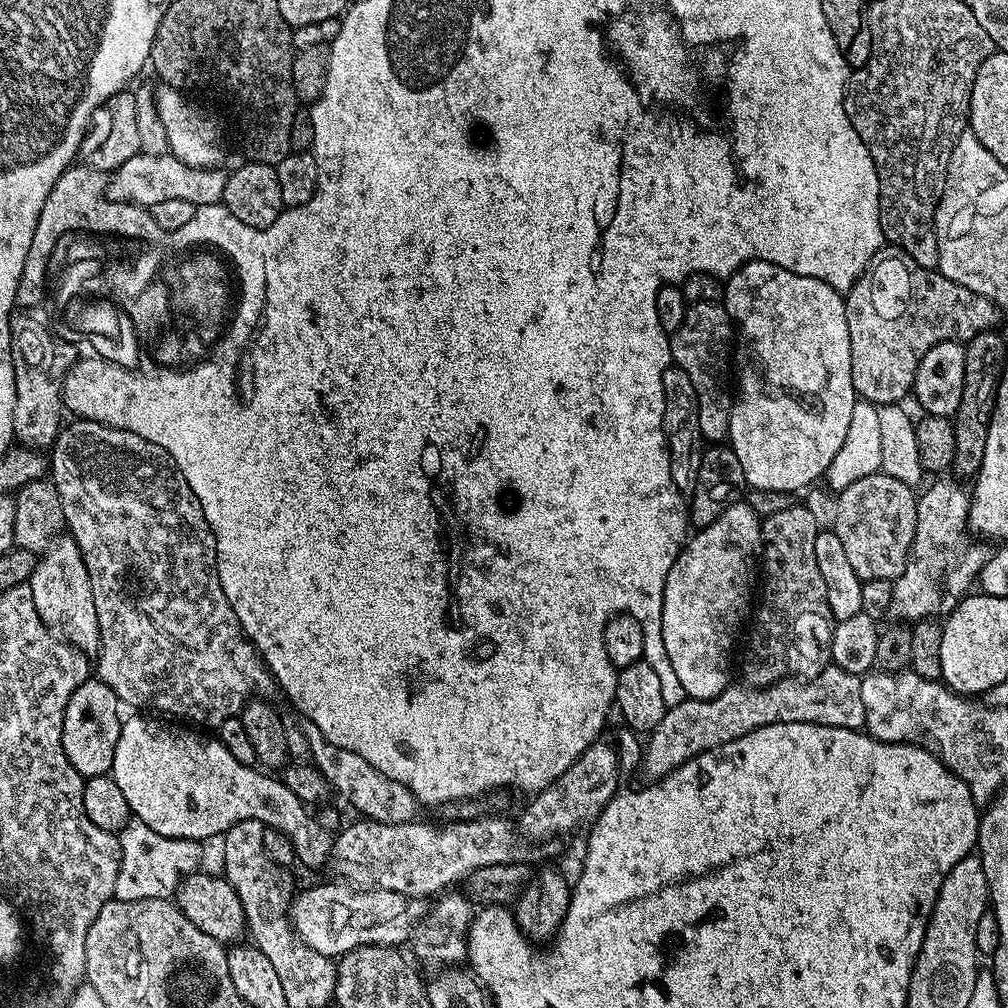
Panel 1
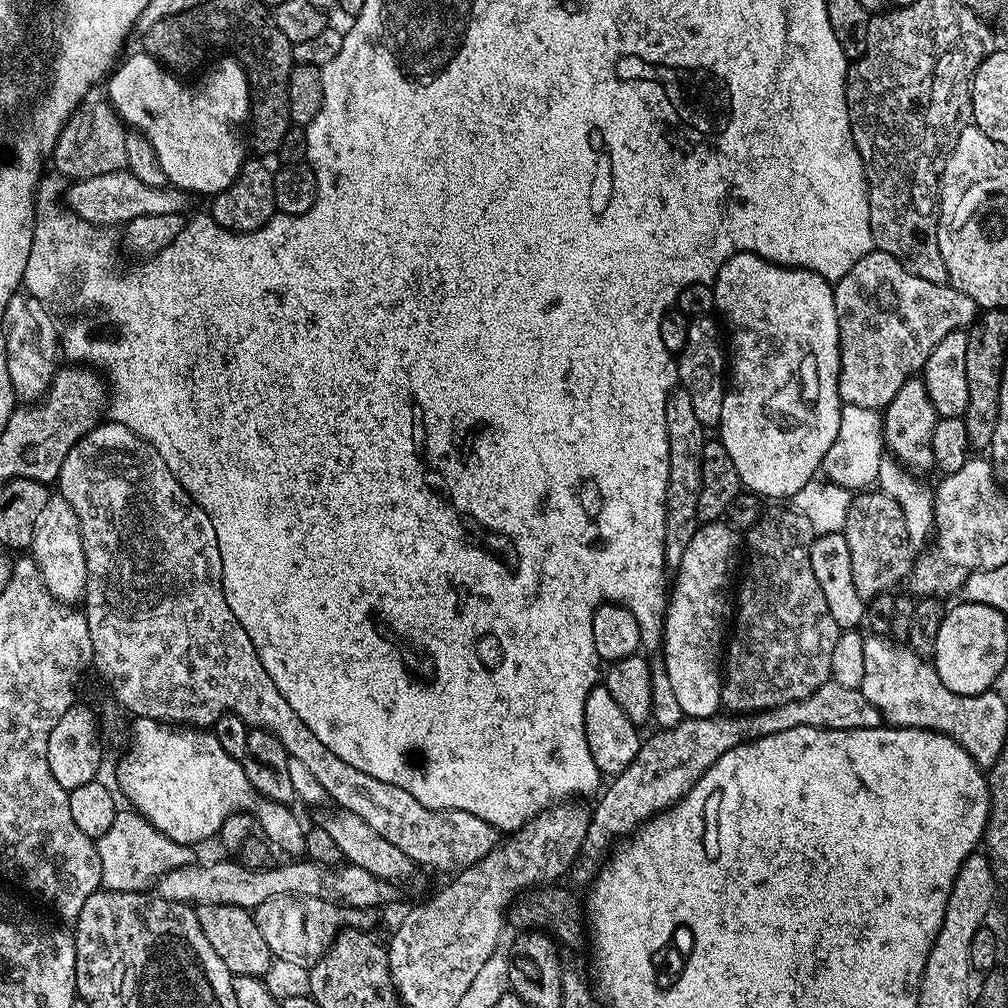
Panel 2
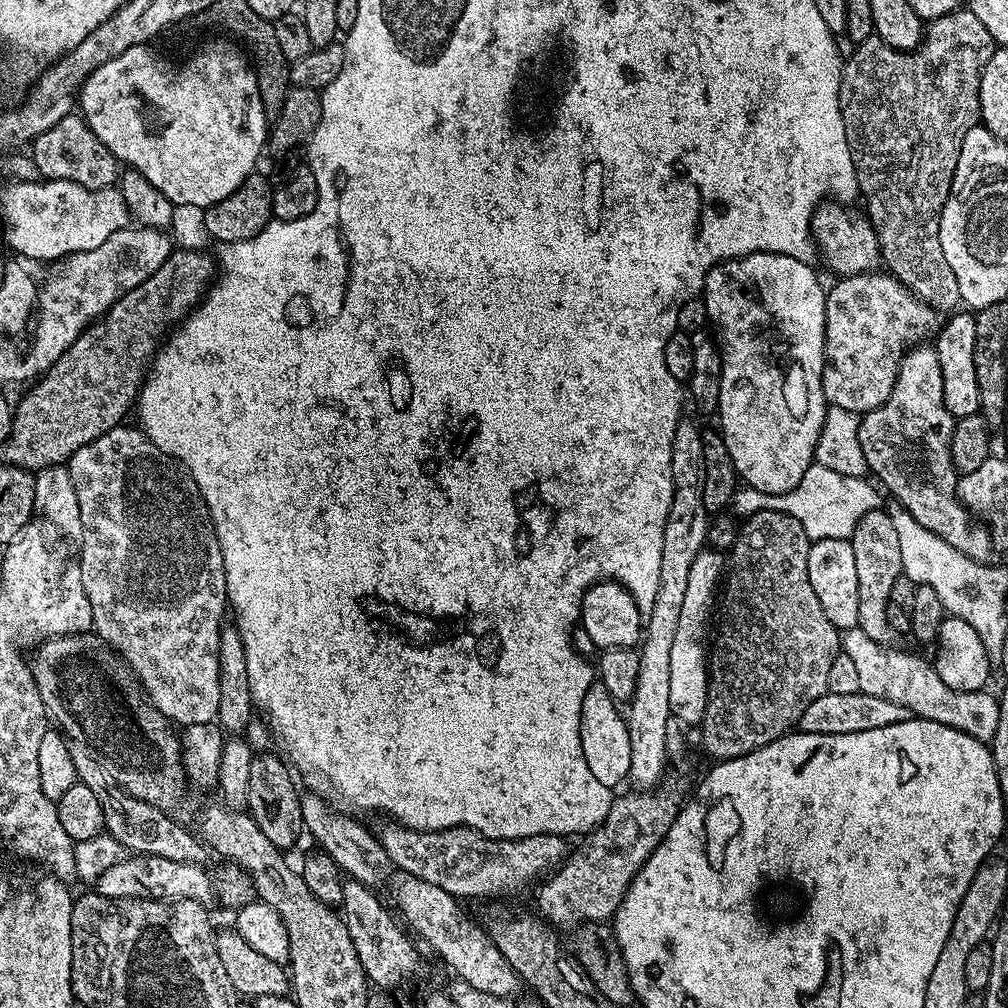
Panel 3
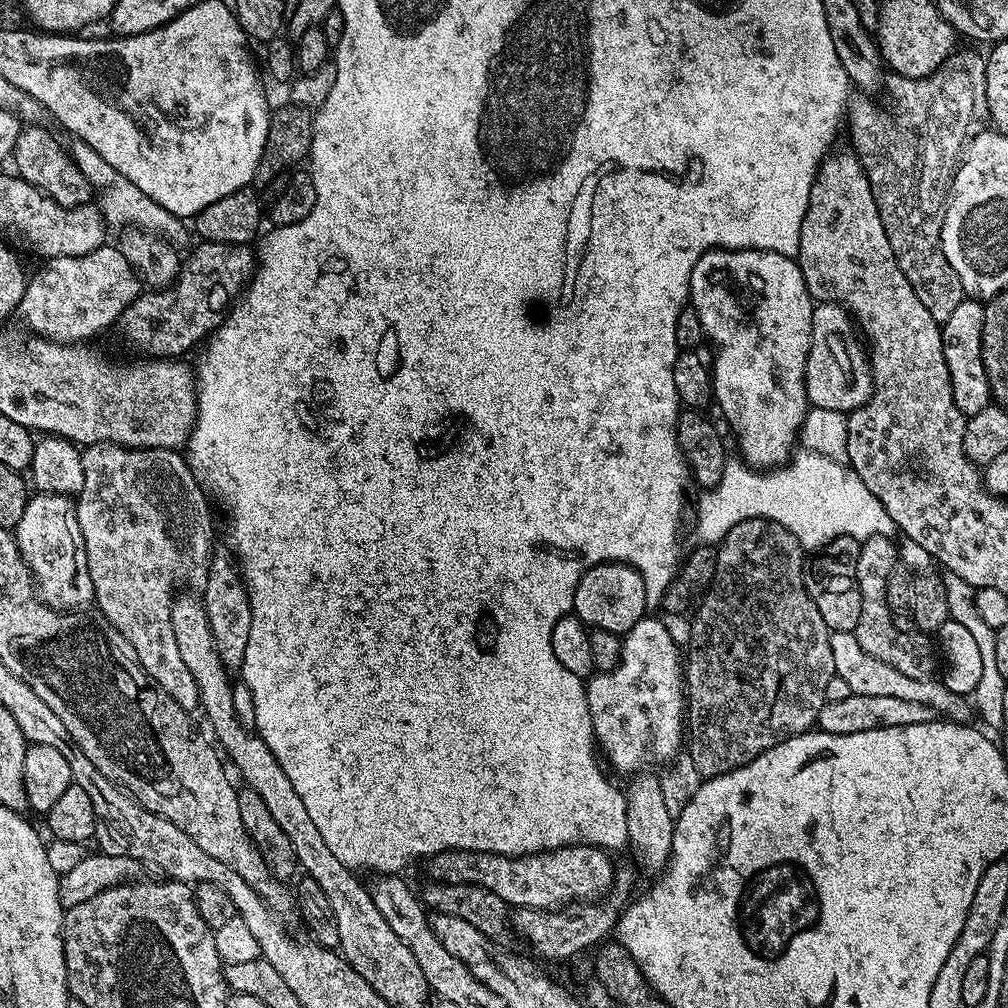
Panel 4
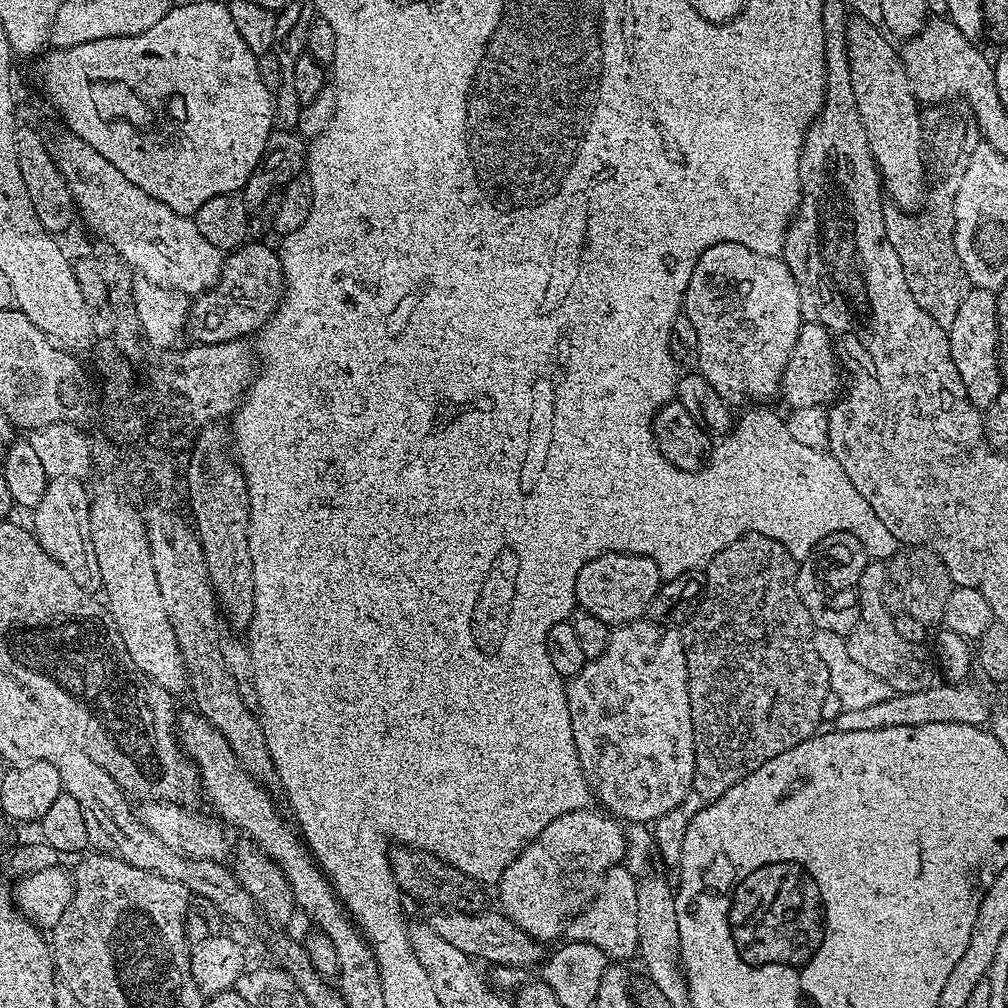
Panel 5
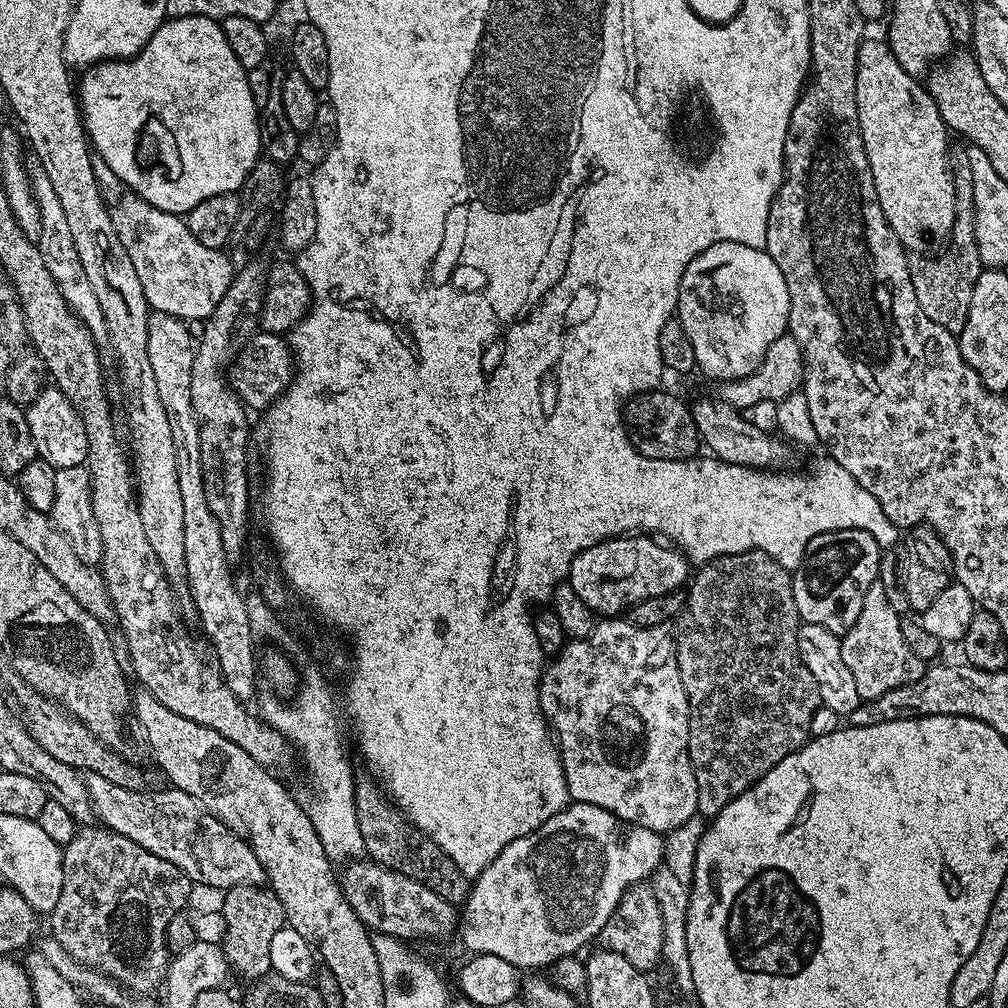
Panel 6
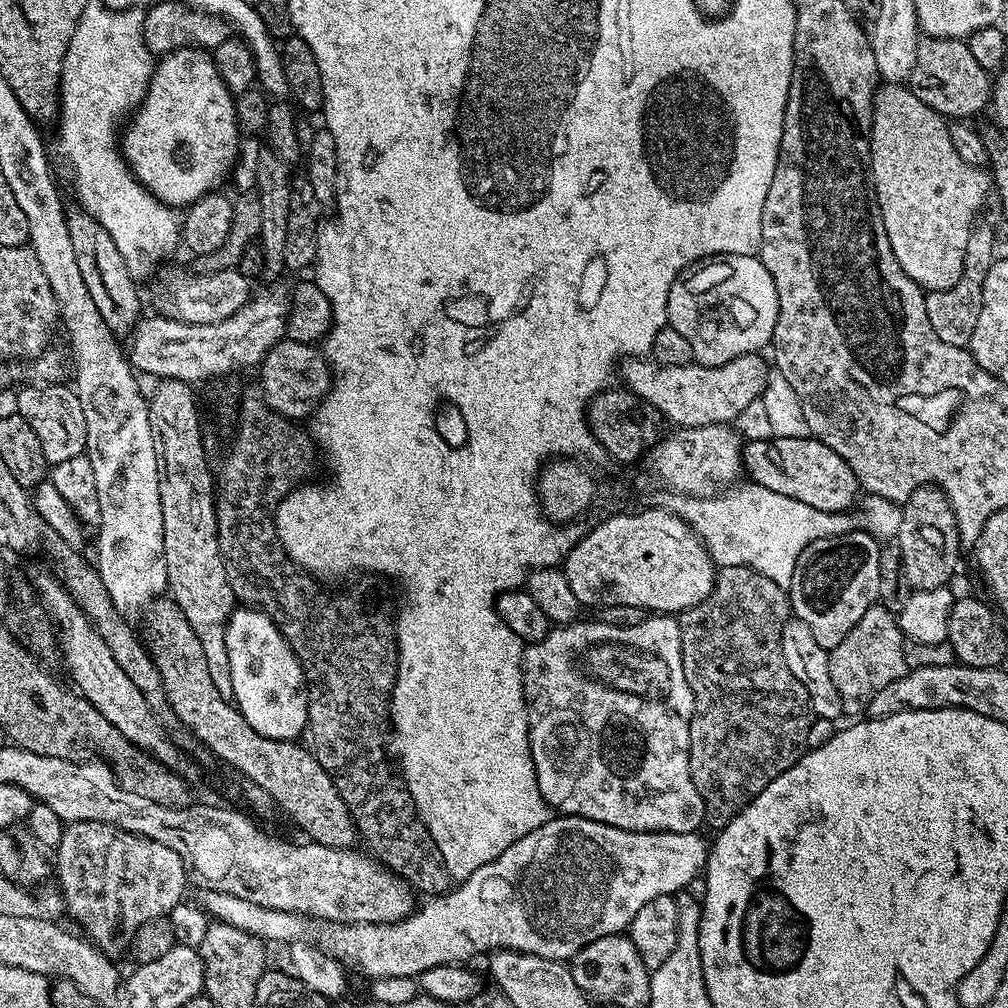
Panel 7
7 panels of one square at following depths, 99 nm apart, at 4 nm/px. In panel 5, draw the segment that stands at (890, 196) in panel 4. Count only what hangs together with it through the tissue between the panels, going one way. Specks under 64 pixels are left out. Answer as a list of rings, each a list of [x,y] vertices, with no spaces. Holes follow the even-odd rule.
[[[948,116],[945,120],[940,120],[936,124],[936,129],[929,131],[926,136],[926,156],[930,161],[930,172],[936,175],[936,181],[931,181],[930,188],[936,193],[929,195],[926,200],[926,209],[928,213],[925,216],[921,214],[909,214],[902,208],[896,207],[895,204],[888,202],[884,206],[884,221],[886,222],[886,238],[890,238],[890,246],[894,246],[894,254],[898,254],[898,262],[902,262],[902,274],[906,274],[906,286],[910,286],[910,294],[914,294],[914,302],[918,302],[918,306],[922,306],[922,310],[926,310],[926,314],[930,314],[930,318],[934,318],[934,322],[938,322],[938,326],[942,326],[945,330],[954,322],[954,317],[958,315],[958,306],[962,303],[962,298],[966,298],[966,294],[969,290],[968,275],[966,270],[962,268],[962,262],[958,258],[958,254],[954,250],[954,242],[952,241],[952,203],[956,201],[956,195],[958,194],[958,186],[962,186],[962,174],[966,174],[966,166],[970,162],[970,158],[974,154],[976,148],[981,147],[982,137],[975,120],[964,116]]]

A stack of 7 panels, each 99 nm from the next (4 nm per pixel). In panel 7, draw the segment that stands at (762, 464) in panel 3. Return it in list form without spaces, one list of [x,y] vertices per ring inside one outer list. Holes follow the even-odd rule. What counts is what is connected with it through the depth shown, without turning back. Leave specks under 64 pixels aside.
[[[756,256],[705,258],[685,268],[674,286],[670,286],[668,324],[690,341],[690,350],[697,364],[718,366],[730,362],[735,356],[767,349],[774,334],[774,322],[778,322],[778,290],[774,290],[770,270],[766,270]]]

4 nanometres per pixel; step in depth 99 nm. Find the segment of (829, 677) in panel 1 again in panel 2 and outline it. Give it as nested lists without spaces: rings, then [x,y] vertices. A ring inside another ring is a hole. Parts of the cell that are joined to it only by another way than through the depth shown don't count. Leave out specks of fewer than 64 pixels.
[[[829,679],[827,684],[818,686],[818,690],[814,690],[814,694],[810,694],[798,702],[786,702],[782,706],[762,708],[758,712],[748,712],[747,714],[717,714],[710,718],[685,718],[678,722],[678,726],[656,730],[649,740],[647,737],[641,743],[637,757],[630,762],[630,766],[626,766],[621,773],[611,777],[612,785],[609,788],[607,785],[603,789],[602,795],[599,797],[601,800],[597,802],[596,808],[591,809],[589,830],[585,834],[585,841],[582,842],[580,854],[575,860],[570,876],[578,883],[587,885],[600,871],[600,865],[609,855],[608,836],[627,837],[635,832],[644,821],[651,820],[656,813],[677,804],[696,785],[698,778],[702,778],[702,774],[706,770],[710,770],[710,766],[714,766],[714,762],[718,762],[718,758],[722,758],[722,754],[726,754],[726,750],[734,750],[734,746],[745,744],[747,740],[757,740],[763,736],[778,734],[782,730],[794,730],[794,726],[862,730],[863,728],[879,728],[881,724],[880,711],[870,702],[866,702],[866,698],[860,693],[859,688],[850,689],[847,686],[840,686],[834,679]]]

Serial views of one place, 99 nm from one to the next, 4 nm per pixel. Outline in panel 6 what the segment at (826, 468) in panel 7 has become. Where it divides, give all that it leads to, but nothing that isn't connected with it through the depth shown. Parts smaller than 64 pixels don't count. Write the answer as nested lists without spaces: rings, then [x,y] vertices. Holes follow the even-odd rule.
[[[719,398],[691,401],[690,407],[701,445],[705,449],[709,448],[721,460],[721,465],[733,464],[761,470],[784,470],[789,467],[787,464],[792,460],[793,445],[785,442],[779,435],[771,436],[758,425],[751,424],[741,409],[732,408]]]

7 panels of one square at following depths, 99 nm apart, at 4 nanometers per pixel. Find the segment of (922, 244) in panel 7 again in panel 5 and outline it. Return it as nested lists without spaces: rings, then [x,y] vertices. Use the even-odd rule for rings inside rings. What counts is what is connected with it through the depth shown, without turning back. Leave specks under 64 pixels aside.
[[[859,18],[848,21],[846,46],[854,99],[858,102],[862,126],[866,126],[872,157],[880,169],[883,191],[896,207],[909,214],[915,213],[919,209],[916,207],[919,204],[921,207],[926,200],[926,127],[920,121],[922,108],[912,92],[912,83],[900,61],[900,52],[877,25]]]

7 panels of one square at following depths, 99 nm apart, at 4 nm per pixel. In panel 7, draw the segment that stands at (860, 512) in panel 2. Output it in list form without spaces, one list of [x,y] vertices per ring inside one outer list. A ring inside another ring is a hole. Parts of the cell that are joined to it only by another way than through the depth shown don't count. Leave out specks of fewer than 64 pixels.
[[[877,602],[866,610],[866,614],[862,614],[862,618],[858,618],[858,626],[854,626],[854,630],[850,630],[842,642],[829,651],[830,678],[838,690],[841,709],[847,715],[849,712],[852,718],[859,717],[878,690],[883,690],[889,682],[895,682],[910,671],[904,657],[905,643],[906,637],[900,629],[897,613]]]

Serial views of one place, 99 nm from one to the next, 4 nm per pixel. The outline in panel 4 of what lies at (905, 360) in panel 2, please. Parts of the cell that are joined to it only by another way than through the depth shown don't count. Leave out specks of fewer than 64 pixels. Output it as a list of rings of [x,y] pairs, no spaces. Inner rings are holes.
[[[820,302],[812,309],[810,350],[806,358],[804,385],[811,407],[845,414],[860,408],[872,396],[872,365],[866,348],[856,341],[854,321],[841,304]]]

